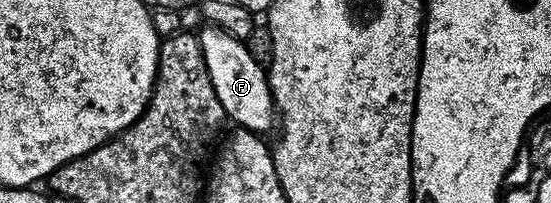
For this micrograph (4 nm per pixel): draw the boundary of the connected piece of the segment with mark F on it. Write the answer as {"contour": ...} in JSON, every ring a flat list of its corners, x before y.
{"contour":[[210,25,200,28,197,34,201,53,205,57,205,69,209,69,209,81,213,81,213,89,217,92,217,101,221,101,224,116,248,131,264,133,269,130,271,122,276,122,277,112,264,64,253,61,244,40,229,37,229,33]]}

